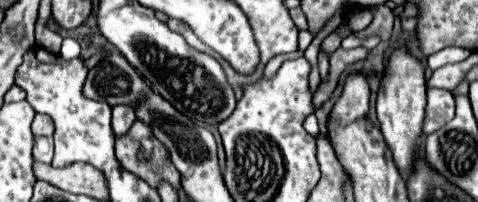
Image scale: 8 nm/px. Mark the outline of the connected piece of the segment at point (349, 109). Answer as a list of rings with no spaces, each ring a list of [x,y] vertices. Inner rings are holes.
[[[365,72],[349,74],[343,84],[343,92],[341,92],[337,104],[333,106],[331,116],[335,116],[335,120],[341,120],[343,124],[347,124],[361,116],[367,116],[367,112],[369,112],[367,74]]]

